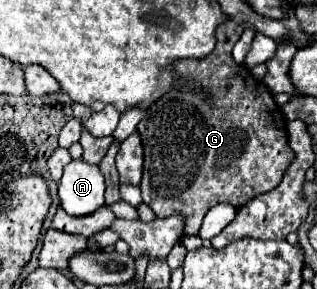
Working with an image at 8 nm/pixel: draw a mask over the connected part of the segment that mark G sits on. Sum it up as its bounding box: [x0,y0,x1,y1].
[137,19,293,235]

